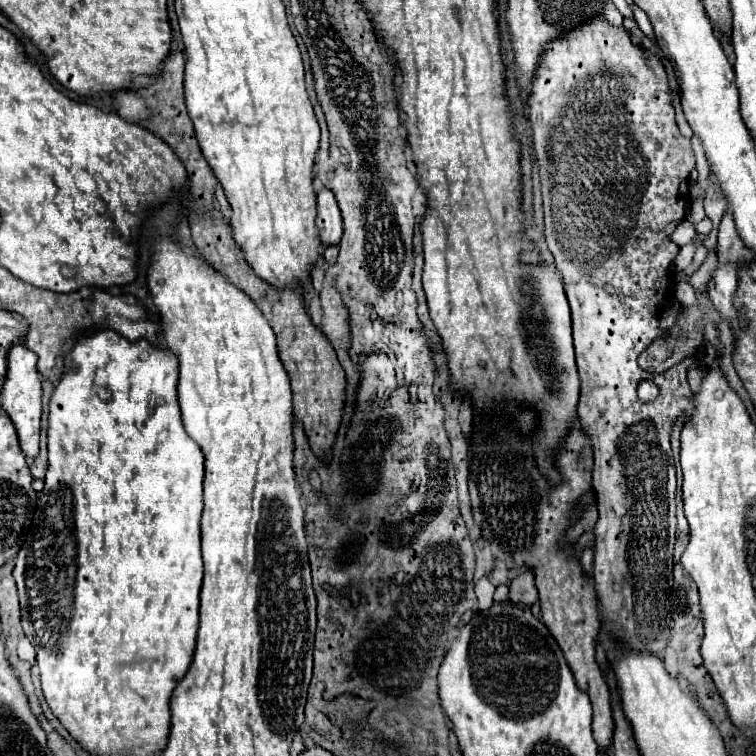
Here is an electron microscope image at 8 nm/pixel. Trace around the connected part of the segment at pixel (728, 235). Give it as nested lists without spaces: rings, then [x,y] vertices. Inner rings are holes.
[[[726,209],[726,213],[722,215],[722,223],[718,229],[718,259],[730,261],[734,265],[740,263],[740,259],[744,261],[752,261],[754,253],[742,243],[742,239],[738,239],[738,231],[734,227],[734,217],[730,215],[730,209]]]

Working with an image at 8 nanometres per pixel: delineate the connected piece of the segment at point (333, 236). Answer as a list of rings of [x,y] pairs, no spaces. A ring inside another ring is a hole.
[[[322,189],[318,193],[318,217],[316,225],[320,229],[322,245],[338,245],[342,239],[342,217],[338,211],[338,203],[330,189]]]

